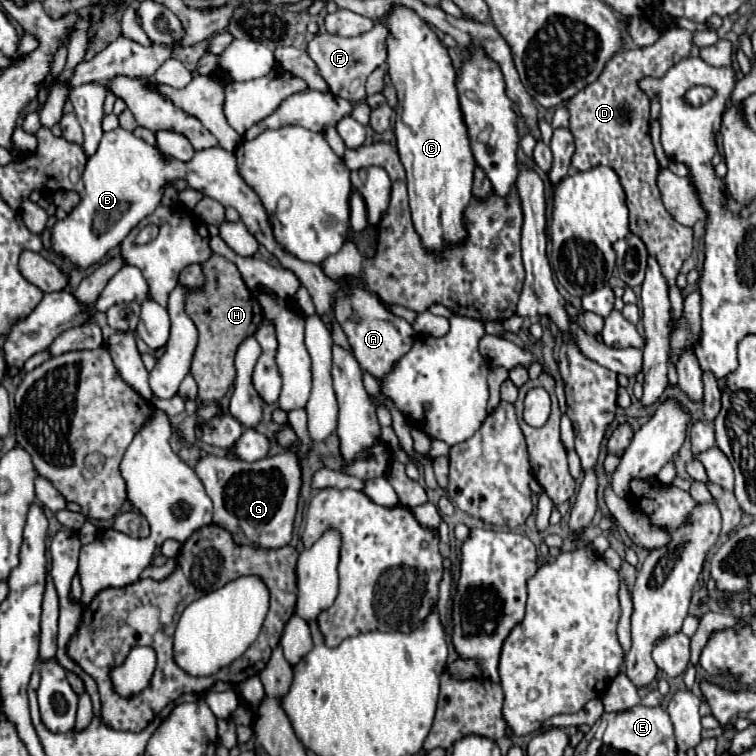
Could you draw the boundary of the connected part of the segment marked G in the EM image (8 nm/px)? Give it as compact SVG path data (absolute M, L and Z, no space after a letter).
M305 409L288 413L288 422L300 436L301 451L287 451L275 457L265 457L255 463L241 459L207 455L195 465L195 473L201 479L209 499L213 501L213 521L233 533L237 543L257 543L265 549L283 547L291 541L293 521L297 513L297 501L301 491L301 453L309 453L311 439L307 430Z

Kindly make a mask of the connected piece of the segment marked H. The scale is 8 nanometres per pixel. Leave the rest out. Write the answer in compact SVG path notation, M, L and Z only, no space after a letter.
M211 255L209 261L203 263L203 271L205 271L205 287L187 297L185 311L199 329L199 345L195 349L195 357L193 357L193 363L191 363L191 373L193 373L195 381L197 381L197 385L199 385L199 401L213 403L213 401L219 401L229 391L229 387L233 385L237 347L239 347L239 343L243 339L255 335L261 321L259 321L259 301L247 289L239 269L235 267L235 263L227 261L221 255Z

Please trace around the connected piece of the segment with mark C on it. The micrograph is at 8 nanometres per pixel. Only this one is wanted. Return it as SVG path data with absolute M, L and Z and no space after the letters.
M391 5L391 11L377 21L389 29L387 63L399 97L395 135L399 157L407 171L413 225L425 249L441 251L445 243L465 241L463 211L471 199L475 167L459 105L457 71L447 47L413 9Z

